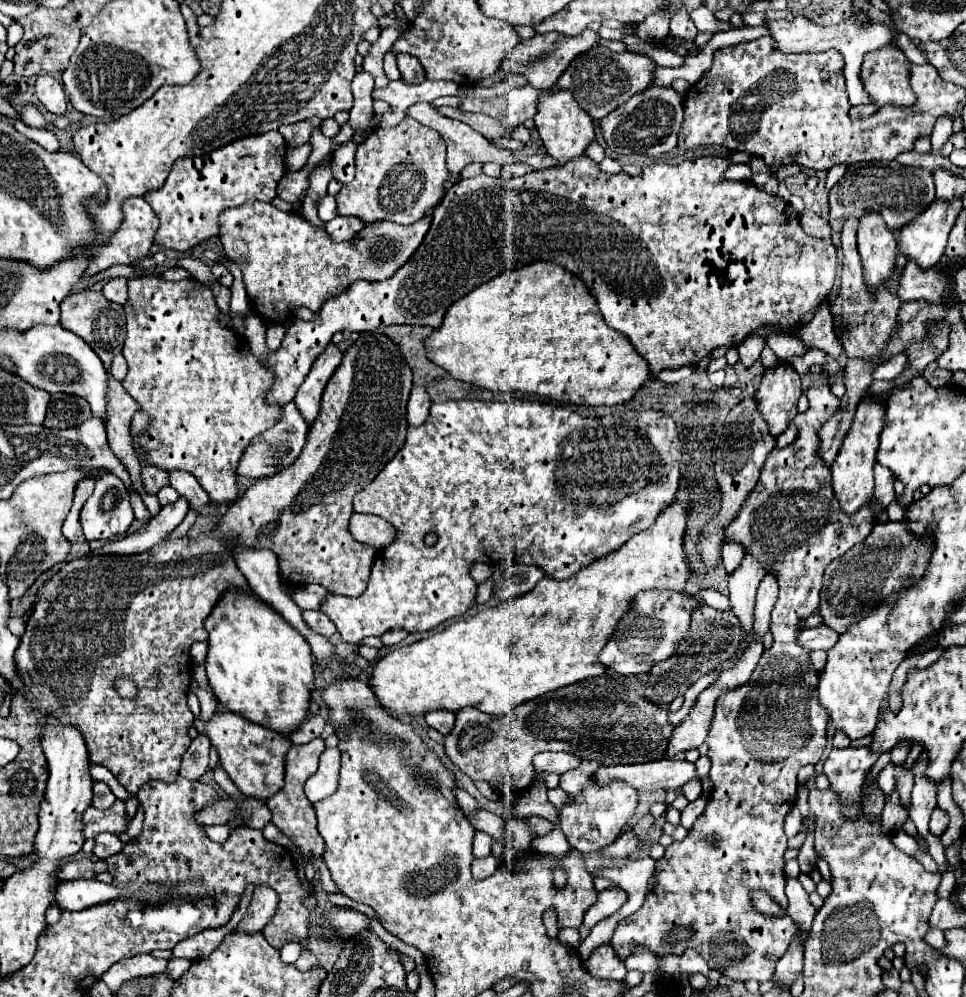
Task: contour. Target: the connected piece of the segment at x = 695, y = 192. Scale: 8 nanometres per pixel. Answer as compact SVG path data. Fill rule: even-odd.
M582 157L582 159L574 159L562 167L550 167L550 169L540 169L540 171L532 171L526 173L524 177L518 179L494 179L488 175L476 175L472 179L460 179L454 187L450 187L442 199L442 203L434 209L432 215L432 225L424 237L424 243L418 247L418 251L410 257L410 263L406 263L406 267L402 267L402 271L398 271L398 275L382 281L382 283L366 283L366 281L358 281L352 283L346 291L342 291L340 295L336 295L334 299L328 299L326 305L322 305L322 311L316 313L314 319L310 321L300 321L296 319L294 325L286 331L286 337L282 341L282 347L276 353L270 353L266 349L264 343L264 323L256 317L250 315L246 317L246 339L250 343L250 349L262 359L262 363L266 363L276 377L274 387L268 391L268 403L290 403L298 391L298 387L302 385L302 381L306 379L312 363L316 361L316 357L324 351L324 347L332 341L332 335L336 331L374 331L378 327L384 325L422 325L422 327L440 327L444 313L448 311L448 307L452 303L456 303L460 297L468 295L472 289L480 287L482 283L494 279L500 273L536 263L536 261L550 261L556 263L560 267L564 267L566 271L570 271L572 275L580 277L584 281L584 285L588 287L590 295L594 295L604 321L624 333L630 343L634 345L634 349L638 351L638 355L642 355L648 365L650 365L650 373L656 377L660 371L664 369L680 369L684 365L698 365L704 357L708 357L716 347L738 347L756 327L762 325L774 325L778 329L790 329L802 323L802 317L810 311L816 311L818 305L830 295L832 285L834 285L834 277L836 277L836 267L838 267L838 255L836 255L836 247L832 243L832 239L818 239L818 237L810 237L802 231L800 225L800 215L796 213L796 209L784 201L778 195L768 195L762 189L758 189L752 181L732 181L732 179L724 179L724 171L728 169L728 159L724 157L698 157L698 159L690 159L690 161L682 161L678 165L650 165L646 167L640 175L632 177L628 173L604 173L598 169L598 165L590 159L590 157Z

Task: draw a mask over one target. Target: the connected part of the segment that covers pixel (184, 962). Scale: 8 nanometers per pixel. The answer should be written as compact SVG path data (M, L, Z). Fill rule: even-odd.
M170 959L164 973L166 973L170 979L176 981L176 979L180 979L188 969L190 969L190 959Z

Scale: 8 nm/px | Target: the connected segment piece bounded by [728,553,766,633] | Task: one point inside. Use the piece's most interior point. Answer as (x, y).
(744, 581)

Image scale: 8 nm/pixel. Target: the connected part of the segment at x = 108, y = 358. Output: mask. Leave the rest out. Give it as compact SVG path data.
M80 291L80 293L68 295L60 303L60 311L62 311L62 321L60 321L62 327L82 337L96 351L102 363L106 363L106 369L110 369L108 363L112 363L112 357L122 351L124 339L126 339L126 317L124 317L122 305L110 303L102 295L102 291Z

